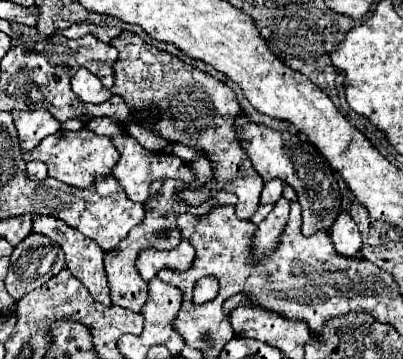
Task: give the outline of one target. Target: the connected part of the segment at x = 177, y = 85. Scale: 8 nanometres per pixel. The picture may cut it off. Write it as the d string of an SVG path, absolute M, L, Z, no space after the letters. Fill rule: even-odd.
M121 32L109 44L119 50L119 60L115 64L115 86L111 92L121 96L131 114L139 114L139 118L147 118L149 108L159 108L157 116L151 116L151 126L155 126L155 130L159 130L159 134L163 134L163 138L167 138L171 144L183 144L205 154L205 158L211 160L211 166L215 166L215 180L201 188L179 191L179 200L183 200L187 206L199 206L209 200L213 192L229 190L239 198L235 206L237 216L249 220L259 208L263 180L247 158L243 146L239 146L235 118L243 114L243 108L239 106L235 92L211 74L145 44L133 32Z

